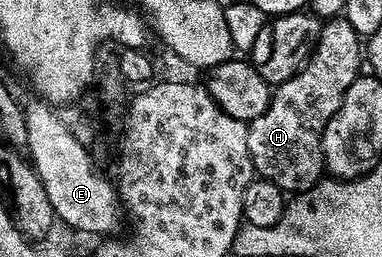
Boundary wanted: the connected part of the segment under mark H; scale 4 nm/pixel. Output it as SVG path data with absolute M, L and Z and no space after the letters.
M340 16L323 22L323 31L319 43L311 52L311 59L303 65L303 70L280 86L274 87L269 108L257 120L247 123L249 136L249 156L255 165L255 173L260 178L277 184L284 192L302 192L313 188L324 177L323 133L325 124L341 108L349 84L357 80L365 66L365 46L358 32L347 19Z

